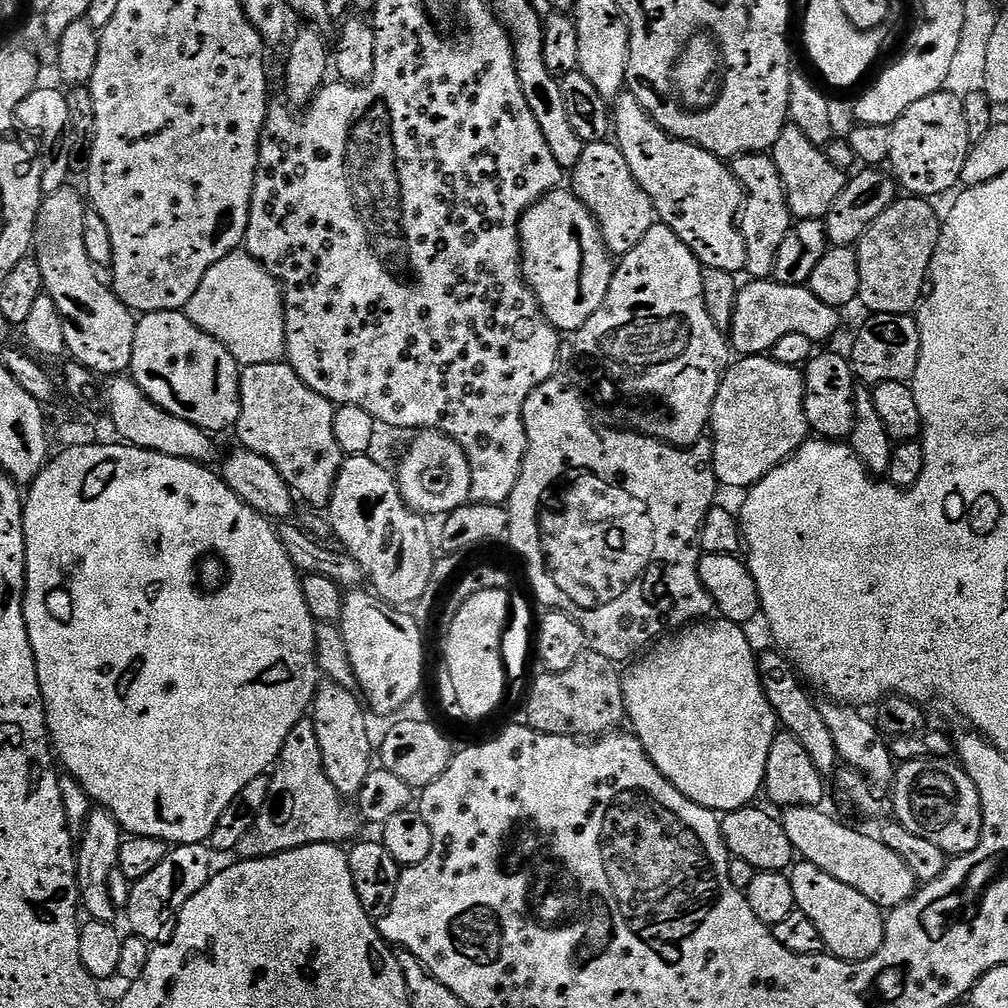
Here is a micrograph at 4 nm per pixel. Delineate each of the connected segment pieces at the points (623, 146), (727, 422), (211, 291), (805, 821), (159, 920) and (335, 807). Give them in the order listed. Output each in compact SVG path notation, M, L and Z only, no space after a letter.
M625 90L614 101L614 142L622 150L622 156L630 165L630 172L650 194L656 207L659 223L665 224L686 246L692 249L704 268L726 270L733 274L743 273L746 269L746 242L738 227L738 217L742 207L742 185L736 181L731 167L720 157L699 148L689 140L677 140L662 126L652 120L650 114L638 102L638 98Z
M768 354L745 356L729 367L714 398L710 425L712 465L723 487L751 488L783 460L789 460L809 436L800 368L786 366Z
M247 250L230 253L222 262L206 270L206 278L194 290L194 298L182 310L210 338L222 342L241 366L278 364L285 359L286 318L280 282L260 265Z
M800 804L796 808L786 808L782 812L782 823L786 830L786 838L790 838L792 851L801 861L818 866L830 878L838 878L838 882L846 882L850 890L858 890L858 894L866 894L870 902L874 902L882 910L891 910L904 904L918 890L916 875L875 835L863 836L860 832L855 832L852 828L847 828L840 820L835 820L828 812L823 812L823 807Z
M207 843L181 844L169 850L166 858L162 858L160 865L155 870L150 870L146 878L135 881L131 885L132 893L128 896L128 924L132 927L129 928L131 935L142 938L149 946L168 943L172 938L172 930L176 927L176 919L180 916L182 906L186 906L186 902L190 902L190 898L194 898L194 894L198 894L198 890L202 890L202 886L206 886L206 882L212 879L214 875L212 859L214 853Z
M311 719L300 720L298 726L284 736L278 764L268 782L266 806L262 814L258 814L255 826L240 843L240 860L277 856L279 852L307 844L340 844L344 840L352 842L357 839L356 831L362 825L361 817L353 809L353 813L348 809L349 801L341 796L326 776L322 750L319 749Z

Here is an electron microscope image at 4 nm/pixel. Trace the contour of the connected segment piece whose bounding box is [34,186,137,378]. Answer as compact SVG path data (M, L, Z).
M72 187L54 190L41 199L34 233L34 258L42 270L45 293L64 319L67 355L97 377L115 378L132 367L137 317L105 281L104 284L100 281L101 273L90 262L84 237L89 209L81 189L79 192Z

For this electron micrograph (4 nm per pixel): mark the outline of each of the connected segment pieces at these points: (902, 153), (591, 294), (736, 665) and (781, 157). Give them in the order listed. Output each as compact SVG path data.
M945 90L930 94L922 98L922 102L914 102L914 106L891 125L891 130L890 172L905 193L917 198L933 198L960 184L962 166L966 166L970 147L961 97Z
M567 187L555 188L524 211L524 216L520 219L520 258L525 280L532 287L546 318L561 334L575 334L587 322L590 314L594 314L594 310L602 306L606 290L610 290L614 257L604 238L600 221L593 216L591 208L583 204L576 193Z
M708 618L703 622L693 622L673 631L671 634L665 635L659 642L653 643L643 655L633 659L623 669L620 678L627 723L629 725L632 723L631 731L642 742L650 762L654 762L654 766L658 766L660 773L682 794L686 794L686 798L698 802L698 806L709 808L711 812L717 814L749 807L755 801L752 799L756 795L758 797L761 795L764 779L766 778L766 758L770 758L770 746L778 734L778 721L770 702L766 698L758 674L758 666L756 665L758 652L757 649L752 649L752 644L748 641L748 636L744 632L747 631L741 625L723 618Z
M791 122L784 125L782 134L778 134L778 142L770 149L770 155L778 166L778 174L782 178L793 217L796 220L823 220L828 215L830 206L834 206L834 198L842 194L846 172L832 165L825 155L825 149L810 142L800 127Z

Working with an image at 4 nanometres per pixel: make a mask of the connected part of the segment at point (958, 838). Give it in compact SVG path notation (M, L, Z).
M925 756L905 760L895 769L895 788L896 793L890 797L894 816L899 824L910 830L910 834L934 842L934 846L949 857L961 856L978 846L982 838L982 806L978 790L955 759Z

